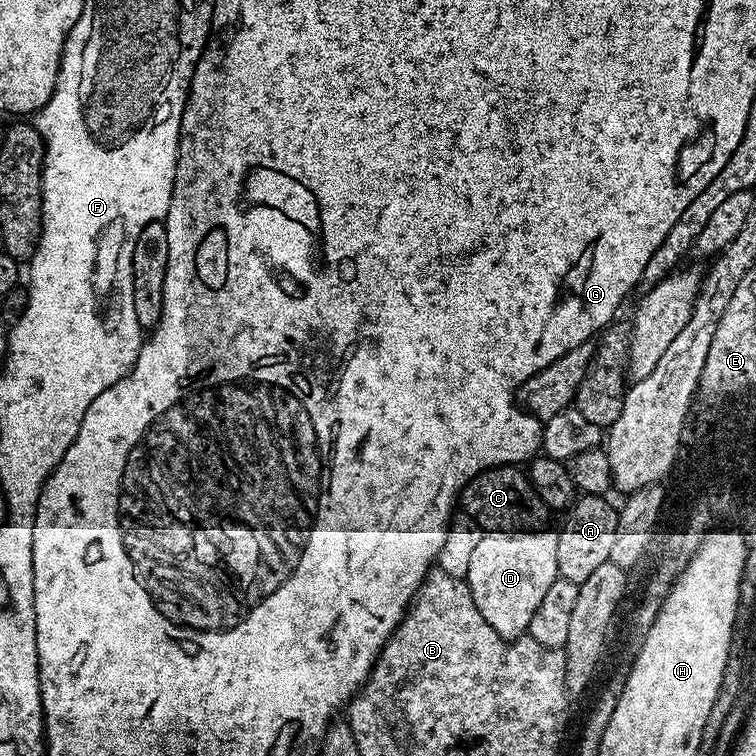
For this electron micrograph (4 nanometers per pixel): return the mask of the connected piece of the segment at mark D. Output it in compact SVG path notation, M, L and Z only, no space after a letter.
M488 530L481 535L478 546L470 558L470 570L467 574L468 589L478 606L478 614L494 626L494 630L503 640L519 640L527 633L530 618L534 618L538 605L546 595L546 590L554 586L560 571L558 570L558 538L556 532L545 530L517 530L511 534Z

